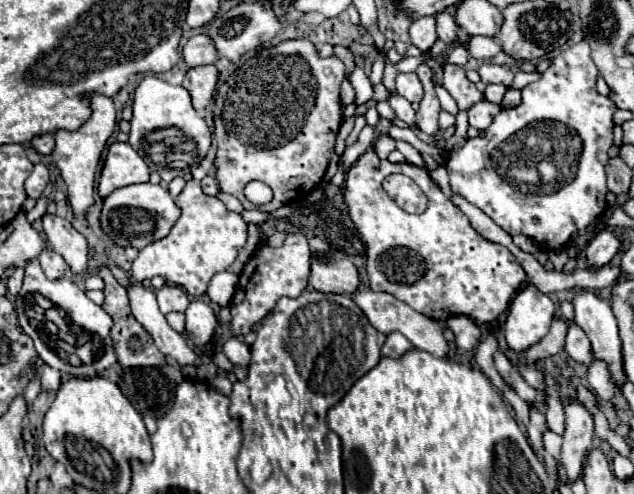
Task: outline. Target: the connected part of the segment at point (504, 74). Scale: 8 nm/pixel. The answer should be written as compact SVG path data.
M487 61L479 67L479 77L481 77L481 81L485 85L489 85L489 83L503 83L503 85L509 87L511 81L513 81L513 73L509 69L493 65L493 63L487 63Z

